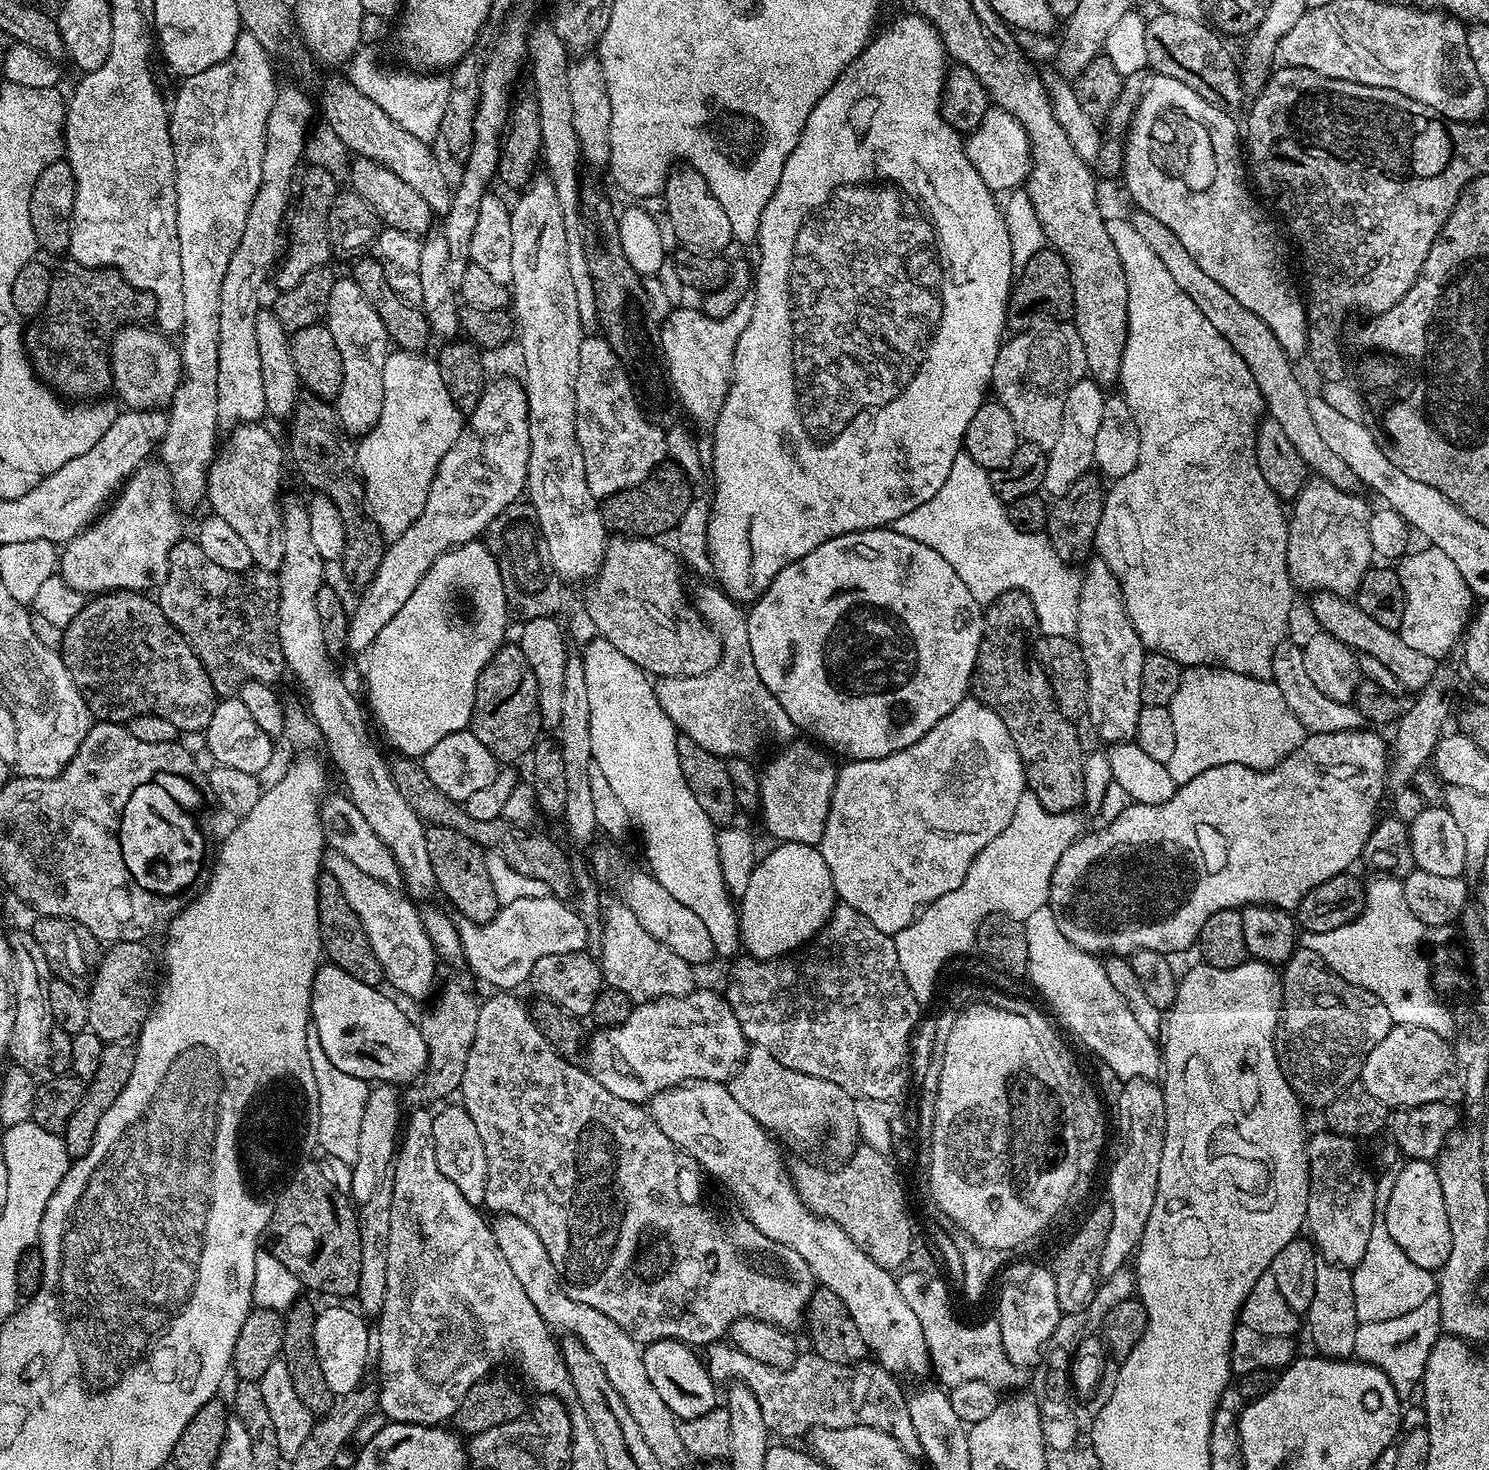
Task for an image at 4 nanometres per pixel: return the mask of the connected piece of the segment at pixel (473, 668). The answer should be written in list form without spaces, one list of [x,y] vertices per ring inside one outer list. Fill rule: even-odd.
[[[471,540],[468,544],[452,548],[449,552],[437,556],[434,564],[430,566],[430,570],[426,570],[422,582],[418,582],[418,586],[414,586],[414,594],[410,594],[406,606],[402,606],[402,610],[398,610],[398,614],[394,614],[394,618],[390,618],[390,622],[386,622],[386,626],[382,626],[382,634],[378,634],[378,638],[373,642],[366,656],[368,659],[368,700],[366,696],[366,704],[374,720],[374,715],[376,715],[377,722],[384,727],[385,738],[397,748],[400,756],[422,758],[430,750],[434,750],[434,745],[442,742],[442,738],[446,738],[446,734],[463,732],[471,725],[478,678],[484,667],[490,662],[490,658],[494,658],[496,651],[504,647],[506,643],[504,631],[508,628],[508,607],[510,607],[508,591],[504,589],[504,579],[496,557],[488,551],[487,543]]]

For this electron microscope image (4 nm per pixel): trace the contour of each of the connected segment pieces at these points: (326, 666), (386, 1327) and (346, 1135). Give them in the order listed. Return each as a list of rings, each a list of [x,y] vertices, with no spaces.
[[[285,503],[282,515],[284,561],[278,573],[278,642],[282,646],[284,663],[287,671],[293,672],[308,691],[306,711],[318,726],[320,739],[323,747],[328,747],[328,756],[332,759],[333,766],[340,771],[340,776],[344,779],[346,795],[354,802],[354,806],[358,806],[362,818],[370,822],[374,834],[378,834],[378,838],[386,842],[390,854],[394,854],[394,862],[398,862],[406,888],[408,884],[407,891],[413,897],[420,896],[423,892],[436,888],[434,870],[430,866],[430,854],[426,850],[426,825],[418,818],[418,814],[414,814],[414,810],[410,810],[398,786],[394,786],[389,761],[384,761],[368,734],[369,717],[361,697],[359,700],[348,689],[348,684],[340,677],[339,670],[332,665],[333,657],[326,646],[326,638],[322,638],[322,622],[318,618],[318,606],[314,602],[318,590],[326,584],[326,561],[314,547],[310,535],[308,509],[303,503]]]
[[[427,1107],[412,1108],[407,1113],[406,1119],[402,1124],[402,1139],[398,1144],[398,1151],[394,1157],[394,1167],[390,1172],[390,1234],[388,1235],[388,1253],[386,1254],[386,1298],[384,1304],[380,1307],[378,1323],[380,1323],[380,1380],[378,1387],[380,1389],[379,1411],[391,1423],[394,1424],[434,1424],[443,1425],[451,1421],[452,1415],[458,1410],[460,1399],[474,1386],[478,1381],[493,1375],[494,1370],[499,1364],[513,1364],[530,1383],[537,1389],[537,1393],[546,1396],[556,1396],[559,1400],[568,1402],[576,1395],[572,1379],[568,1373],[568,1368],[564,1365],[564,1355],[560,1352],[560,1344],[551,1336],[549,1324],[544,1321],[542,1314],[526,1298],[526,1290],[522,1290],[518,1278],[514,1278],[514,1270],[506,1266],[506,1262],[500,1256],[498,1242],[492,1237],[491,1223],[480,1217],[481,1209],[475,1204],[466,1202],[462,1198],[458,1186],[438,1170],[438,1162],[434,1158],[434,1142],[432,1141],[432,1117],[433,1113]]]
[[[309,1030],[306,1034],[306,1050],[310,1050],[310,1067],[316,1083],[314,1140],[316,1136],[317,1142],[334,1159],[341,1160],[344,1166],[350,1166],[358,1158],[358,1133],[362,1131],[362,1110],[366,1110],[369,1081],[342,1074],[342,1070],[338,1070],[338,1066],[326,1058],[326,1050],[322,1050],[322,1042],[318,1042],[315,1030]]]

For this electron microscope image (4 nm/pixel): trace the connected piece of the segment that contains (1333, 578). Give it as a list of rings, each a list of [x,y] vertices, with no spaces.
[[[1309,478],[1290,508],[1286,562],[1297,589],[1305,588],[1308,594],[1333,592],[1335,596],[1355,597],[1362,578],[1374,564],[1374,553],[1370,546],[1370,505],[1356,492],[1344,492],[1330,482]]]

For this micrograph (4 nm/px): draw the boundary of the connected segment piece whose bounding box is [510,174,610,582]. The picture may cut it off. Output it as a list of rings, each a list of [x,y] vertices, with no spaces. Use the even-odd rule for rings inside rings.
[[[536,174],[533,175],[532,181],[528,184],[528,187],[523,189],[519,193],[520,196],[516,201],[511,201],[510,204],[510,238],[512,239],[512,247],[510,249],[510,259],[514,269],[512,275],[512,282],[510,285],[510,308],[514,313],[514,324],[518,329],[518,340],[520,336],[520,352],[524,355],[524,376],[522,375],[522,383],[524,386],[524,393],[528,399],[528,425],[530,426],[530,462],[528,463],[528,483],[526,485],[526,500],[534,506],[534,510],[538,514],[538,522],[540,523],[540,533],[544,536],[544,541],[548,547],[548,560],[552,564],[552,570],[560,577],[561,581],[568,582],[568,580],[584,580],[583,582],[591,581],[592,577],[596,575],[596,572],[600,568],[600,563],[604,561],[604,551],[608,545],[610,539],[609,529],[606,527],[604,522],[604,515],[600,512],[600,505],[598,498],[594,494],[590,494],[590,486],[586,486],[586,466],[582,462],[582,450],[578,446],[578,434],[576,433],[576,383],[578,382],[578,354],[580,353],[580,347],[584,341],[586,330],[582,326],[582,322],[578,318],[578,294],[574,294],[574,281],[570,278],[570,265],[566,262],[566,226],[562,222],[562,206],[558,206],[558,194],[554,192],[554,182],[550,180],[547,174]]]

